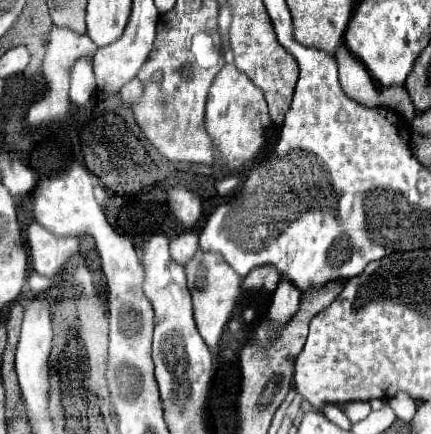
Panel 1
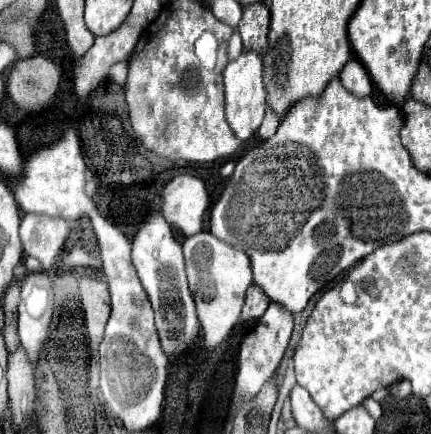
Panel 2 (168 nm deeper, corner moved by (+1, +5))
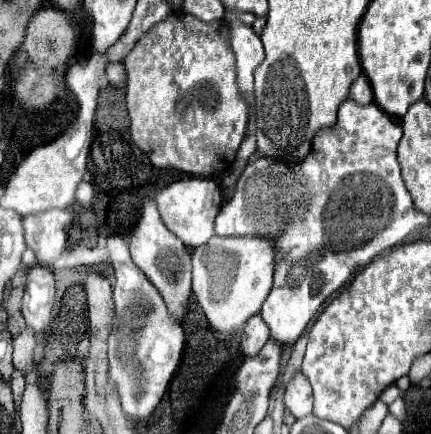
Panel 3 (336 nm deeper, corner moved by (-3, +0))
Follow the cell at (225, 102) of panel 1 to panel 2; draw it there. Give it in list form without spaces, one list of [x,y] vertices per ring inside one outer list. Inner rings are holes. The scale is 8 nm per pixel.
[[[254,50],[242,52],[236,60],[228,62],[224,70],[224,92],[226,92],[226,120],[240,140],[248,140],[262,124],[264,106],[264,82],[262,82],[262,56]]]

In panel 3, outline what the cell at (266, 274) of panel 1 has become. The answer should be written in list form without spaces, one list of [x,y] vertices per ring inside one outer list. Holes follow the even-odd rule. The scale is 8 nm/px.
[[[260,313],[252,315],[246,325],[244,325],[244,333],[242,333],[242,351],[246,357],[256,355],[264,343],[268,341],[270,333],[268,333],[268,325],[264,325],[264,319],[260,317]]]

